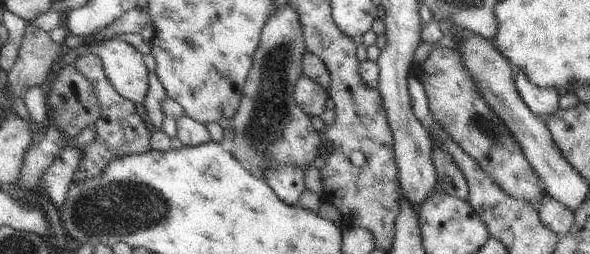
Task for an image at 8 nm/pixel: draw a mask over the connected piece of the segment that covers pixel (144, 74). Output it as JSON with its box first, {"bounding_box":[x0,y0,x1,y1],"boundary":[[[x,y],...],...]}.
{"bounding_box":[90,39,149,103],"boundary":[[[119,39],[100,42],[90,51],[101,59],[106,77],[122,97],[143,103],[149,90],[149,72],[140,51]]]}

